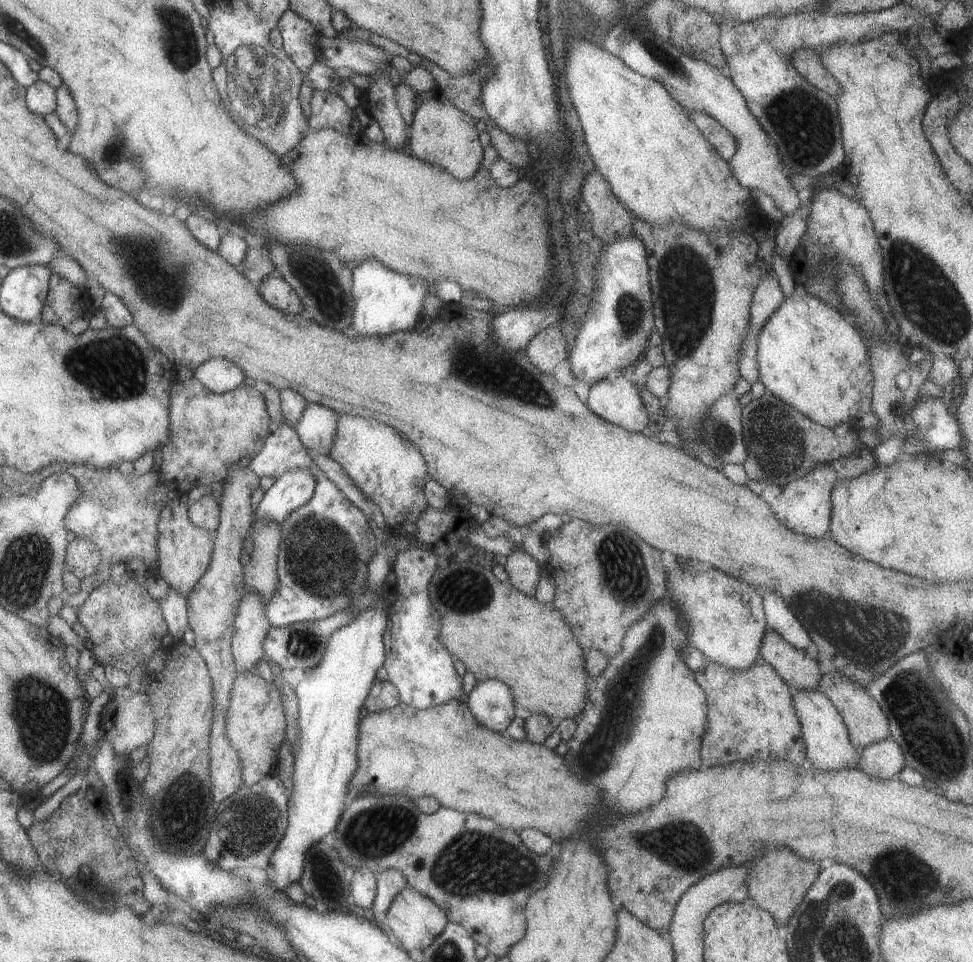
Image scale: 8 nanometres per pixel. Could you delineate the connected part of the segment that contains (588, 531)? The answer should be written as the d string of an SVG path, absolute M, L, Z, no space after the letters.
M571 519L568 523L561 523L557 532L550 534L547 548L553 562L553 566L549 566L549 574L555 580L551 606L562 614L585 652L599 651L609 660L621 650L621 641L629 626L666 596L666 572L663 572L659 552L623 526L590 525L581 519Z

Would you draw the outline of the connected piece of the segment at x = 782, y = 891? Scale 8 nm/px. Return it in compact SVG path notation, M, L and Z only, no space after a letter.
M777 848L777 850L765 850L748 866L746 885L750 894L749 897L754 900L754 904L757 907L771 914L779 928L783 928L795 908L799 906L807 889L813 884L815 878L817 878L822 864L797 858L787 848L783 848L783 850Z

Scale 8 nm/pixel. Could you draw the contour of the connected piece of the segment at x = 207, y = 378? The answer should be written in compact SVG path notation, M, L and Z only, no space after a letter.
M209 359L197 365L193 376L207 389L224 393L242 384L244 373L225 359Z

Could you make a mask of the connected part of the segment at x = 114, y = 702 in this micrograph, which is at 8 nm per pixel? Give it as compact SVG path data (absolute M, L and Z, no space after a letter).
M114 687L113 694L102 708L99 726L117 755L126 757L134 748L145 748L155 734L154 714L146 693L131 691L126 687Z

